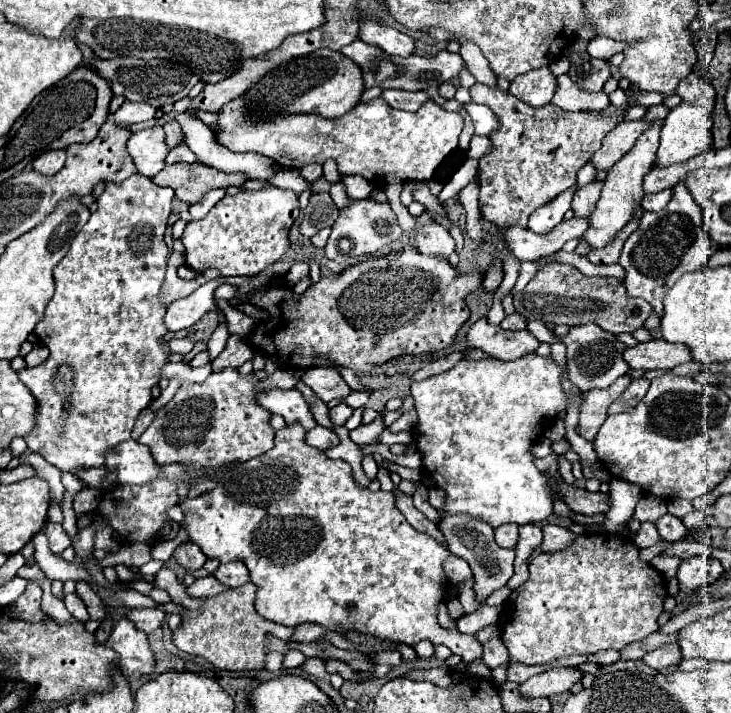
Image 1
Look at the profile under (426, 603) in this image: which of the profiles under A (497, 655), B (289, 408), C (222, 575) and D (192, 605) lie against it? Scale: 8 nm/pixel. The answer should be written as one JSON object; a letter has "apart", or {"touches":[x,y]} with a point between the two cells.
{"A":{"touches":[483,661]},"B":{"touches":[299,424]},"C":{"touches":[242,563]},"D":{"touches":[260,614]}}

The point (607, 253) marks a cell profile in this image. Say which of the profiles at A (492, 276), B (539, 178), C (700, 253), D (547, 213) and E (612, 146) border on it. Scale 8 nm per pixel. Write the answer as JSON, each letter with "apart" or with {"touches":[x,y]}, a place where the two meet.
{"A":"apart","B":"apart","C":{"touches":[626,239]},"D":"apart","E":"apart"}

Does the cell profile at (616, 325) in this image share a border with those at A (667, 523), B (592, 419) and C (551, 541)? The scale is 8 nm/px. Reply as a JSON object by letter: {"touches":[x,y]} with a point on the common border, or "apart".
{"A":"apart","B":"apart","C":"apart"}

